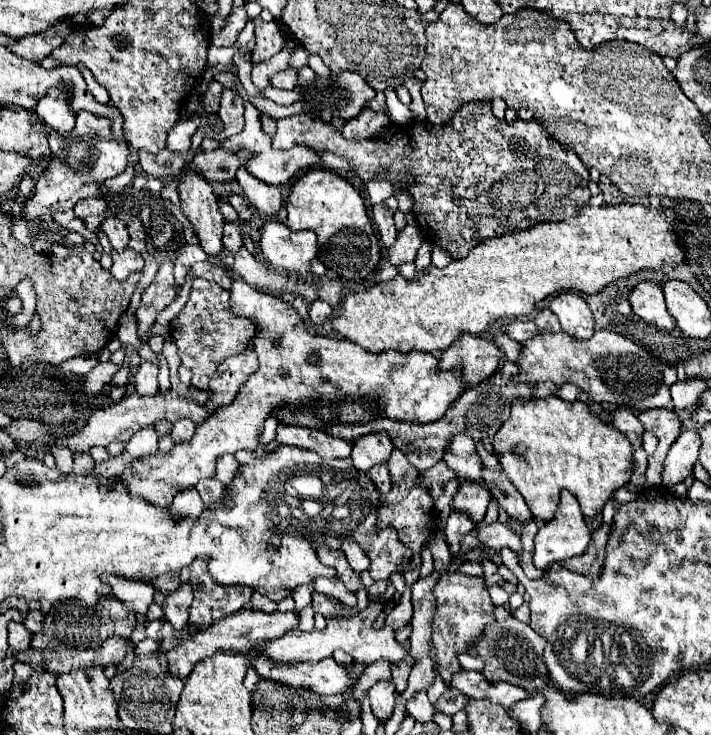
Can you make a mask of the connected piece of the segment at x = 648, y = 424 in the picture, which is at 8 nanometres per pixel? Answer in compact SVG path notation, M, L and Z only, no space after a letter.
M657 408L657 410L635 412L635 416L643 422L645 428L651 428L653 434L659 438L659 446L657 446L655 454L651 456L651 466L653 464L661 466L669 448L673 446L673 442L677 440L679 432L681 432L681 422L679 422L677 414L667 408Z

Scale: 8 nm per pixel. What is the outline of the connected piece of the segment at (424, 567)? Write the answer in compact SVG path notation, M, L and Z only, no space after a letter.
M428 544L421 550L420 577L428 577L434 571L434 560Z

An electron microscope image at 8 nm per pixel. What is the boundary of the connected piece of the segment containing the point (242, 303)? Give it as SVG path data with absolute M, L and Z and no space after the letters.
M233 272L229 274L233 278L231 312L255 318L259 324L259 330L251 340L259 358L259 370L251 374L231 404L219 408L213 418L197 426L197 434L189 442L175 444L171 452L157 450L149 456L135 458L133 466L117 476L129 486L129 494L145 498L145 502L153 506L169 508L177 492L193 488L201 478L215 476L215 462L219 456L235 454L237 450L255 450L263 422L277 406L367 398L375 400L377 410L385 418L427 424L441 418L451 402L455 402L457 394L465 390L459 370L439 370L439 360L427 352L403 354L387 350L371 354L349 340L311 336L295 308L271 294L255 290L245 284L241 276Z

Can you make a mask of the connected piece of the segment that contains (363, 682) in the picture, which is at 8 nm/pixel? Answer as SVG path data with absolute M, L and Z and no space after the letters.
M373 662L363 670L357 686L353 688L353 697L357 699L360 705L363 698L367 696L367 690L371 686L375 686L379 680L389 680L391 682L391 670L389 668L391 668L389 662Z

